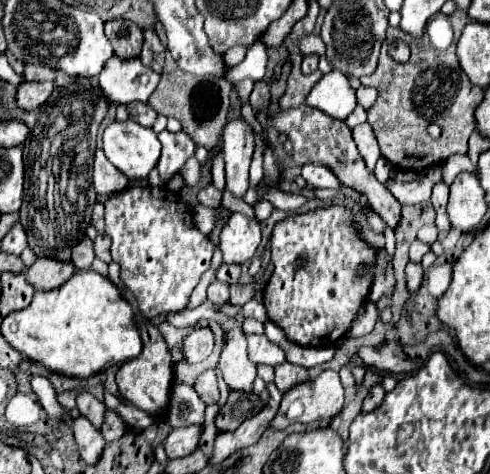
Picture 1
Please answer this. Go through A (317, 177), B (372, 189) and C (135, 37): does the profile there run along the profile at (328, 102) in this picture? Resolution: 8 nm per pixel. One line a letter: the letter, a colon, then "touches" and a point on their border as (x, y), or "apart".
A: apart
B: touches (323, 112)
C: apart

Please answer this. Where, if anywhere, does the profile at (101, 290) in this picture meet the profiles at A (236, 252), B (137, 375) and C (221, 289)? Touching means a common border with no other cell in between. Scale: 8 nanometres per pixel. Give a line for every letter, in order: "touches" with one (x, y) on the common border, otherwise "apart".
A: apart
B: touches (141, 348)
C: apart

